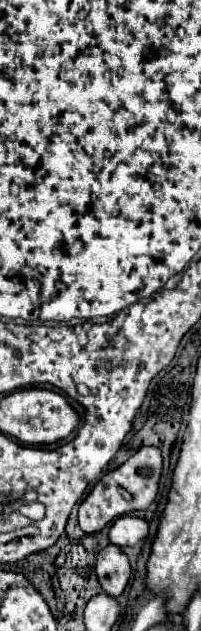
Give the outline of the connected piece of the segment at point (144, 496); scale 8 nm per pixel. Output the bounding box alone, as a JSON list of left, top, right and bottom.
[78,446,162,534]

